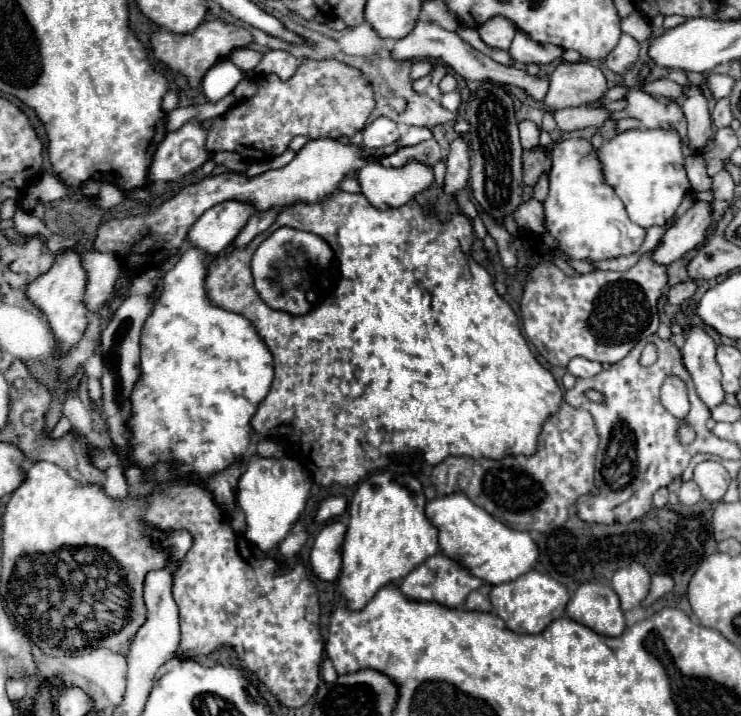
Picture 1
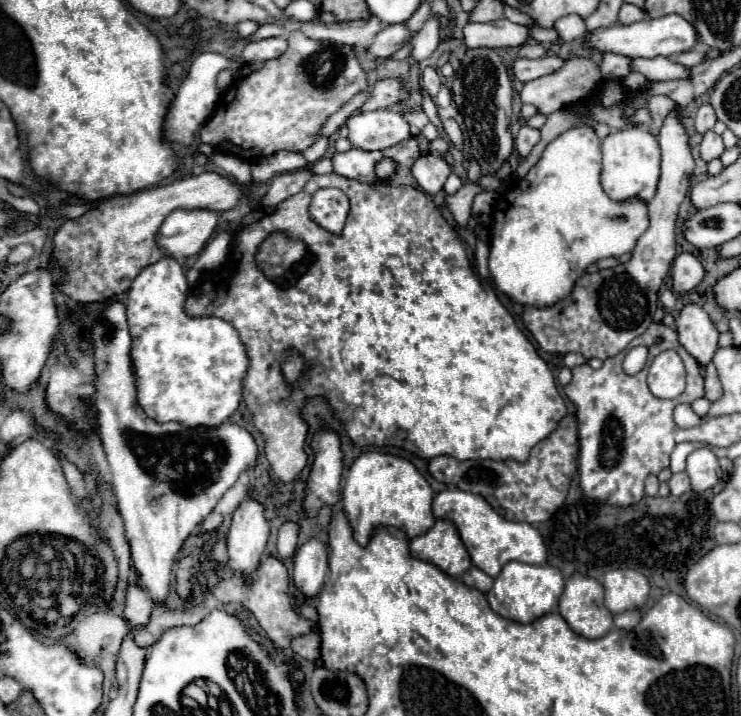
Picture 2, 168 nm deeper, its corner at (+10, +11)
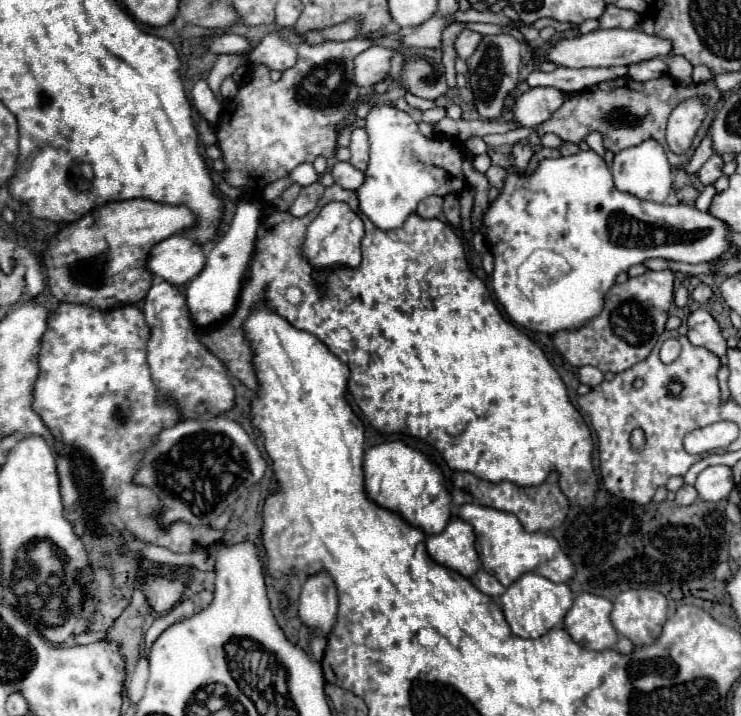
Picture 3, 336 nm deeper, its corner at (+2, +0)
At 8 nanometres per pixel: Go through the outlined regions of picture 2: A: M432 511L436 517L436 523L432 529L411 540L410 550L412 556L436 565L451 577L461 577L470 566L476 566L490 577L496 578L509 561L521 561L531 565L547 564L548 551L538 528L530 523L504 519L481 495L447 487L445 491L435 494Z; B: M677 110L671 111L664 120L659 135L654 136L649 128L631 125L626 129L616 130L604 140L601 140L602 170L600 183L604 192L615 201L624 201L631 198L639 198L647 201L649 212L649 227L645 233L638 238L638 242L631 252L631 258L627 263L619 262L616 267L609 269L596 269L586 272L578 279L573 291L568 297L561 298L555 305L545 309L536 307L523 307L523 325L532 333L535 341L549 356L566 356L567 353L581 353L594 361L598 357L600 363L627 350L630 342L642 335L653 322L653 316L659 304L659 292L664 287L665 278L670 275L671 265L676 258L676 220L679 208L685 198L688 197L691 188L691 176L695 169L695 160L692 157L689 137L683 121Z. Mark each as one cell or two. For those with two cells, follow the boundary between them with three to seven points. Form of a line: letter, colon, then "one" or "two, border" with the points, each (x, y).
A: two, border (437, 520), (439, 518), (448, 518), (453, 523), (473, 565)
B: two, border (657, 136), (656, 139), (660, 149), (660, 173), (656, 182), (655, 192), (647, 201)

